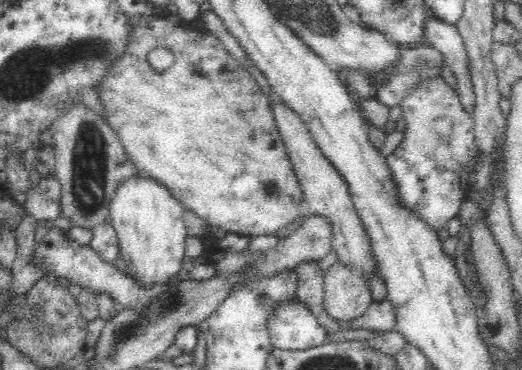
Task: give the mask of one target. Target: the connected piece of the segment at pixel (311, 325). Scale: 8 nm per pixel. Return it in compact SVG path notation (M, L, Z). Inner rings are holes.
M303 301L277 302L268 313L266 326L270 342L281 349L307 349L326 342L326 329Z

